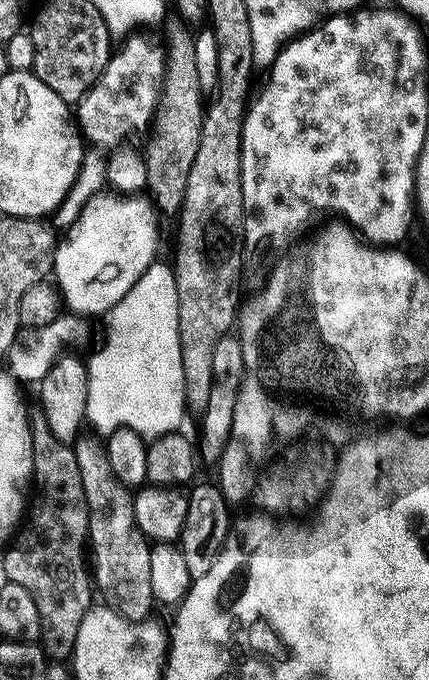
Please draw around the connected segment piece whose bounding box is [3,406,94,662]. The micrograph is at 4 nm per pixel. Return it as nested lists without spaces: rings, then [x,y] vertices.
[[[40,407],[29,411],[28,425],[32,435],[34,491],[26,519],[3,553],[4,572],[8,575],[5,576],[7,583],[26,586],[38,602],[38,614],[42,614],[44,627],[40,640],[45,657],[64,662],[71,657],[76,627],[82,622],[85,611],[94,604],[94,584],[86,563],[86,490],[82,490],[82,470],[78,468],[75,447],[54,438],[54,430],[50,430]]]

